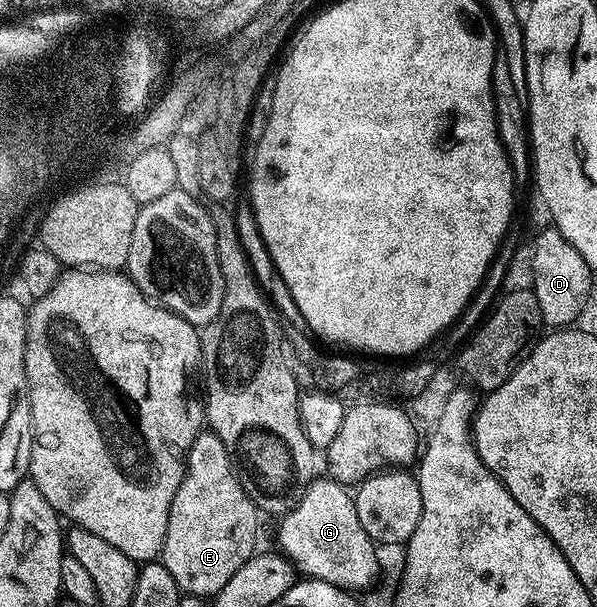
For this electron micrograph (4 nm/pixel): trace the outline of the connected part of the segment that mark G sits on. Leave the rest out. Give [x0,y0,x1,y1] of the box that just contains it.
[278,475,379,591]

